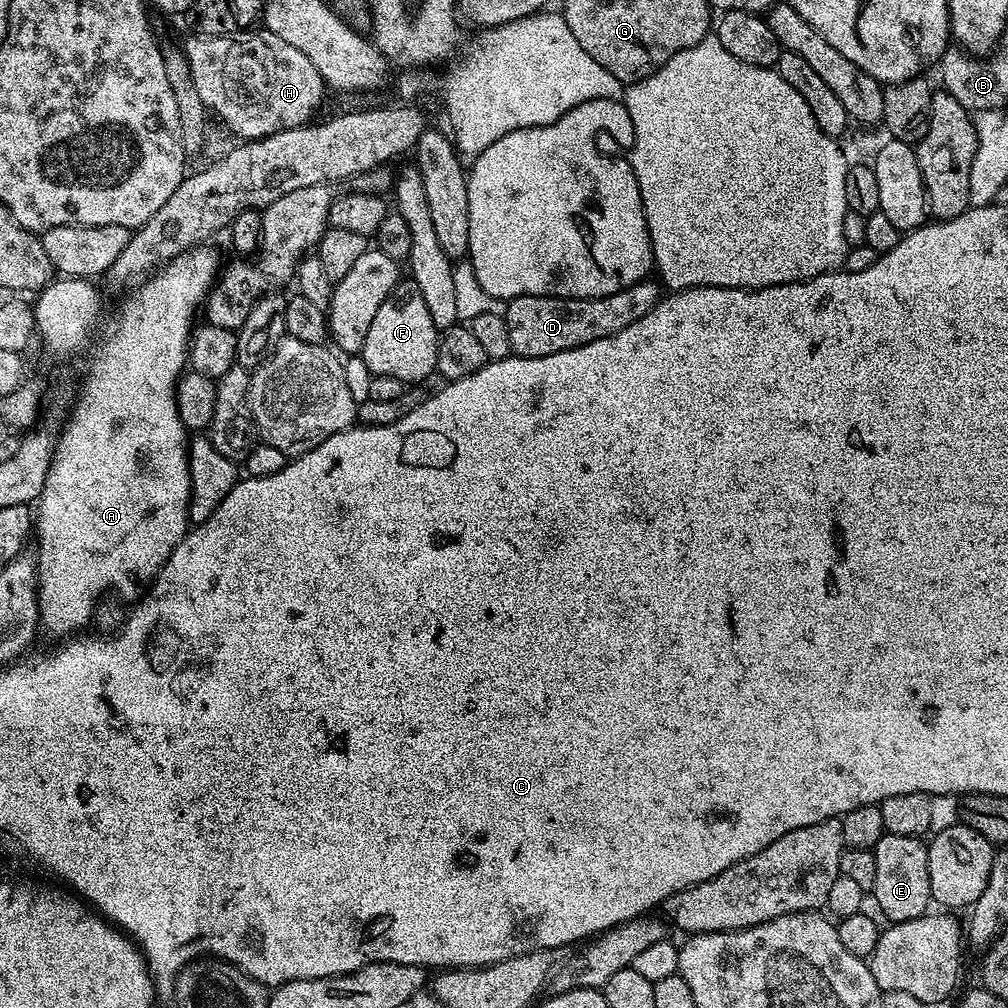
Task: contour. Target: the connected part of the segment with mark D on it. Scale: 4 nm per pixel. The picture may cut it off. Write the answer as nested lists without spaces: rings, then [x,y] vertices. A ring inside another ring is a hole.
[[[649,278],[626,290],[618,290],[618,294],[593,300],[567,300],[561,296],[519,296],[507,301],[508,309],[503,317],[510,334],[512,352],[526,358],[542,358],[562,350],[586,346],[590,342],[598,342],[598,338],[610,338],[610,334],[626,330],[626,326],[636,324],[638,318],[650,314],[652,307],[661,298],[661,285]]]

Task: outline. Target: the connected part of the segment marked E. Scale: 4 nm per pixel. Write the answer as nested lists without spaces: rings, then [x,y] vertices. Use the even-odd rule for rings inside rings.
[[[885,832],[874,849],[874,866],[876,867],[874,897],[876,896],[876,904],[880,907],[879,915],[881,917],[884,915],[885,921],[894,924],[906,922],[929,911],[933,898],[930,894],[928,845],[921,837]]]

